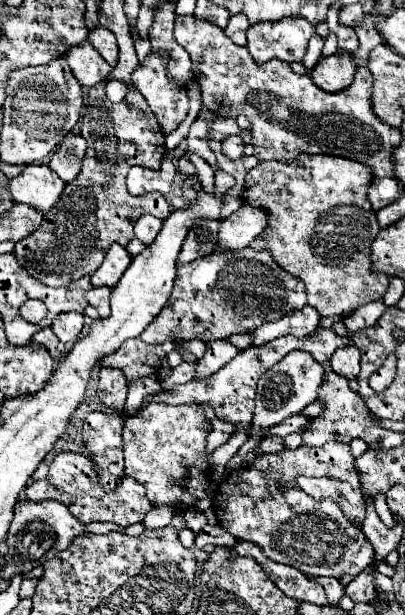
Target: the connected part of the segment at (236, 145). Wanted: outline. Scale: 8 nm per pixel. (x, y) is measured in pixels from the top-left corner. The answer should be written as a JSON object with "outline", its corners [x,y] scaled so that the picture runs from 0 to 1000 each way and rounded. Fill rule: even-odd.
{"outline":[[[573,220],[573,223],[558,223],[553,229],[548,229],[548,236],[553,236],[553,252],[563,255],[563,259],[593,259],[598,252],[602,252],[602,233],[598,233],[598,226],[593,223],[583,223],[583,220]]]}

